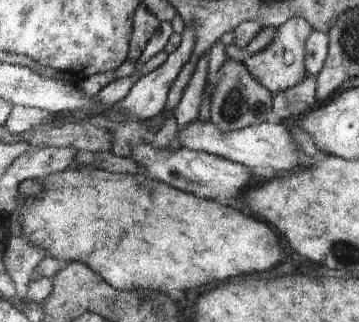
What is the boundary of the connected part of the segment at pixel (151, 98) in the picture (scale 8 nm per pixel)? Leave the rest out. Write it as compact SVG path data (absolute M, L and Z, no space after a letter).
M185 27L185 33L181 36L180 45L167 57L167 60L158 68L141 76L129 89L126 97L122 99L119 107L125 112L127 118L133 121L152 119L160 114L166 107L167 95L173 81L178 77L184 65L192 59L196 34L191 28Z

